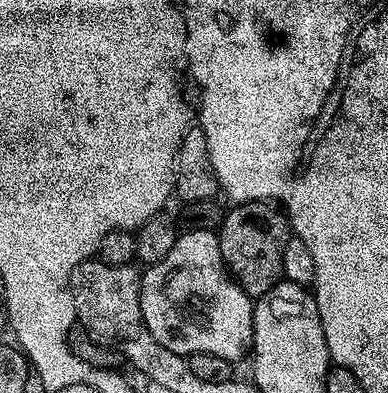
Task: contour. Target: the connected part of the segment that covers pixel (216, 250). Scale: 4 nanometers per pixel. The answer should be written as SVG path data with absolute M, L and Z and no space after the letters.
M213 230L186 231L178 236L176 245L159 263L149 264L141 276L142 292L140 293L140 309L146 322L146 328L156 337L162 346L172 349L172 353L187 357L196 353L216 353L216 357L224 357L237 361L251 354L254 345L254 304L255 300L240 289L235 279L230 278L226 263L220 253L220 241Z

